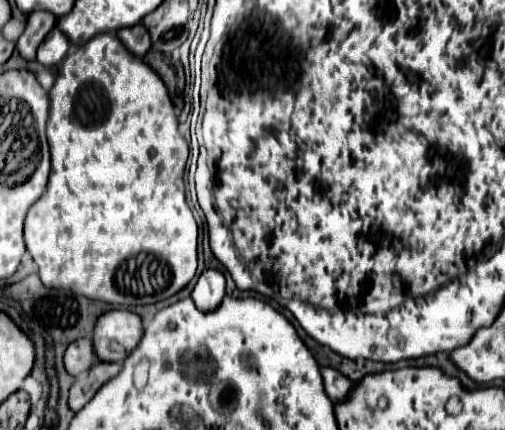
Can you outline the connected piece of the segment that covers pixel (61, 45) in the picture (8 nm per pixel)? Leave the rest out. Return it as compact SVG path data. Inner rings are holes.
M58 27L52 29L52 33L48 33L48 37L42 41L38 49L38 63L46 67L56 67L64 59L68 47L68 37L64 37L64 33L60 33Z

